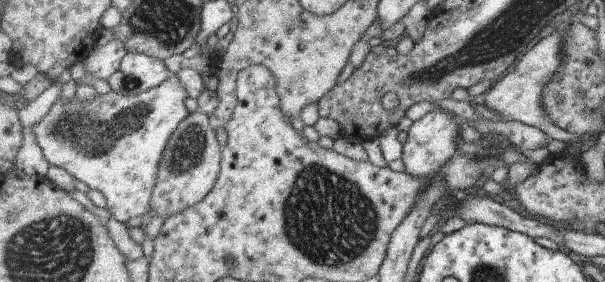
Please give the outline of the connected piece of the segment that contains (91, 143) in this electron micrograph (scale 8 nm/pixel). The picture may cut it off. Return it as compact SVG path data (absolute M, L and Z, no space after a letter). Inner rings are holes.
M172 74L165 84L142 95L112 89L108 94L97 94L93 101L84 104L84 108L81 108L76 96L70 102L58 100L34 128L51 164L65 168L74 178L102 193L107 200L106 208L109 212L117 221L127 223L154 210L154 195L158 184L156 177L162 170L160 166L164 162L166 146L180 124L192 114L186 106L187 98L190 98L188 92L180 84L177 74Z

